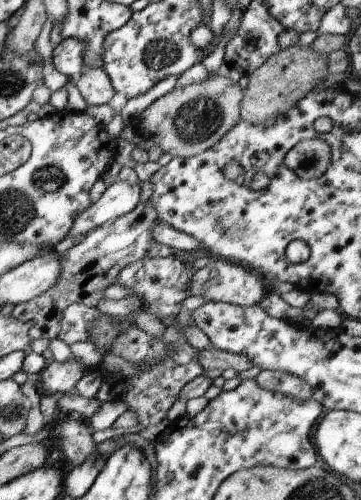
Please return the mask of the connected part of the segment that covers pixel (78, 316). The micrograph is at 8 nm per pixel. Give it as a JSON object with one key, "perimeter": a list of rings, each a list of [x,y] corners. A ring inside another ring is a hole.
{"perimeter":[[[81,303],[70,304],[62,312],[57,338],[67,345],[87,340],[88,326],[94,318],[100,317],[100,314],[95,307],[86,307]]]}

